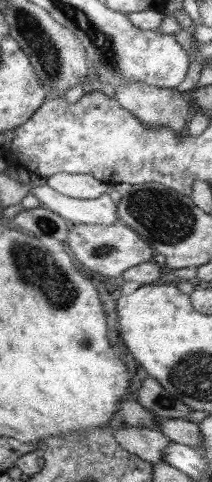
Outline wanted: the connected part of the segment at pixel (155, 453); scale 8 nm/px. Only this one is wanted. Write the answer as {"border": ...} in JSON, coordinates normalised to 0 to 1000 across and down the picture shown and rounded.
{"border":[[[585,886],[528,894],[571,929],[717,965],[769,959],[769,940],[802,909],[745,888]]]}

